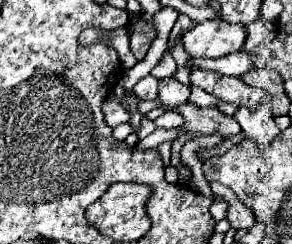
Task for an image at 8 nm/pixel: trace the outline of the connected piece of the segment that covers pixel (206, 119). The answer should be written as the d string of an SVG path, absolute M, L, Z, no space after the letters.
M183 104L183 108L177 110L184 118L184 124L180 129L191 134L197 134L195 138L219 134L221 138L231 138L241 132L239 124L221 114L217 108L199 108L195 104Z

